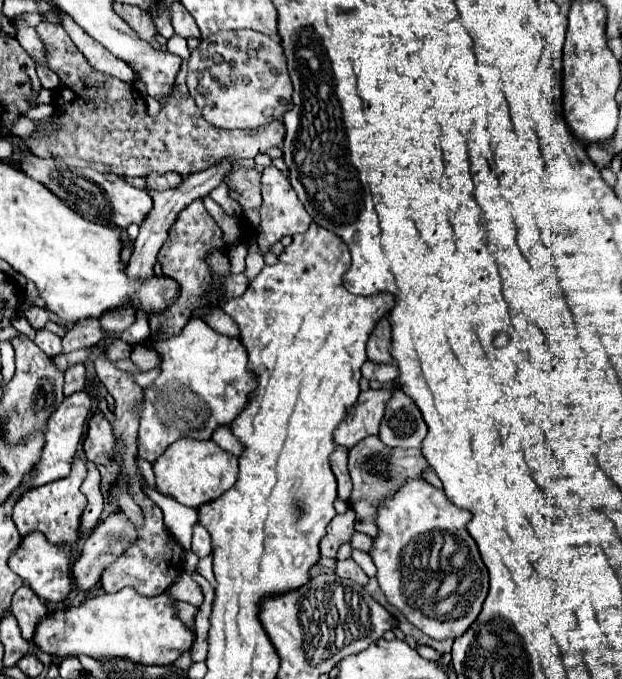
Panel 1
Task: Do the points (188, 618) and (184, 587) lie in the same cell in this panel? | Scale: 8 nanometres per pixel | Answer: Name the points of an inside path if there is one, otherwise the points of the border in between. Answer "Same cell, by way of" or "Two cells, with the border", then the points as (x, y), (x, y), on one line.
Two cells, with the border (175, 600), (190, 603), (190, 605), (193, 605), (194, 607), (198, 608)

